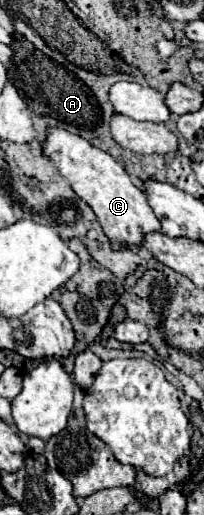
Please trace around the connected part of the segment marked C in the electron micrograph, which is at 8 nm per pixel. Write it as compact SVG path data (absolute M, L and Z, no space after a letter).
M47 126L43 136L43 154L57 166L61 176L69 180L75 194L93 208L113 248L139 246L145 232L159 230L157 216L153 214L153 208L149 208L145 192L131 182L125 168L111 154L95 148L77 134L51 126Z

